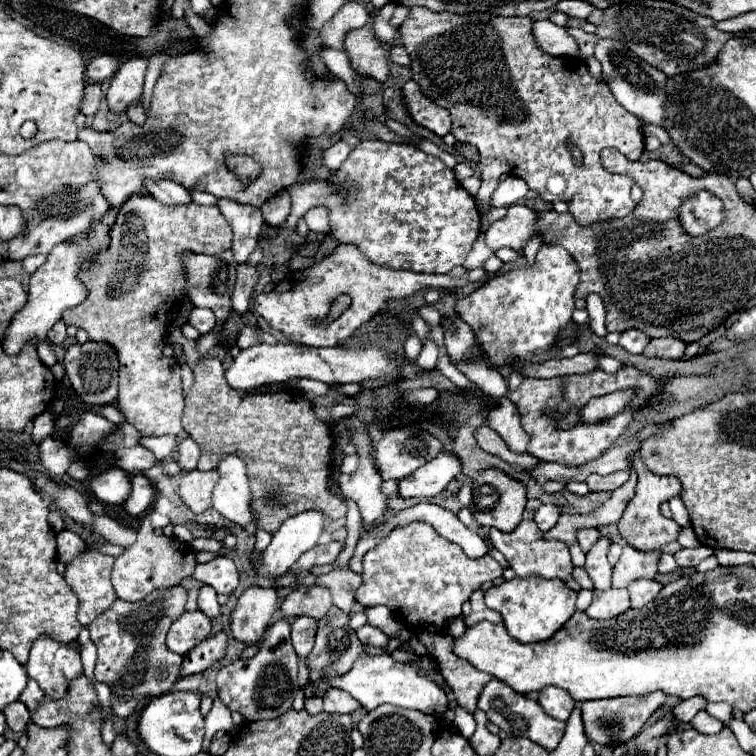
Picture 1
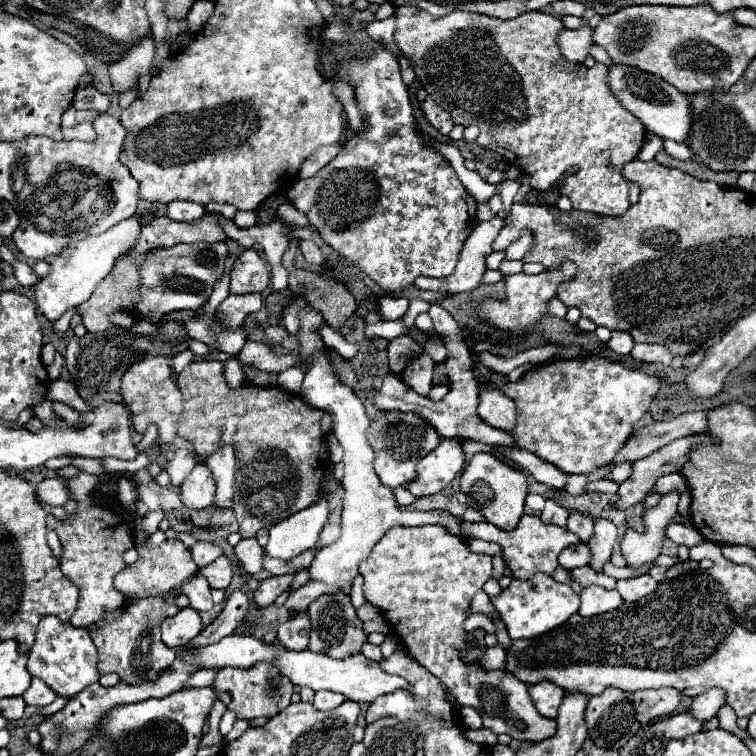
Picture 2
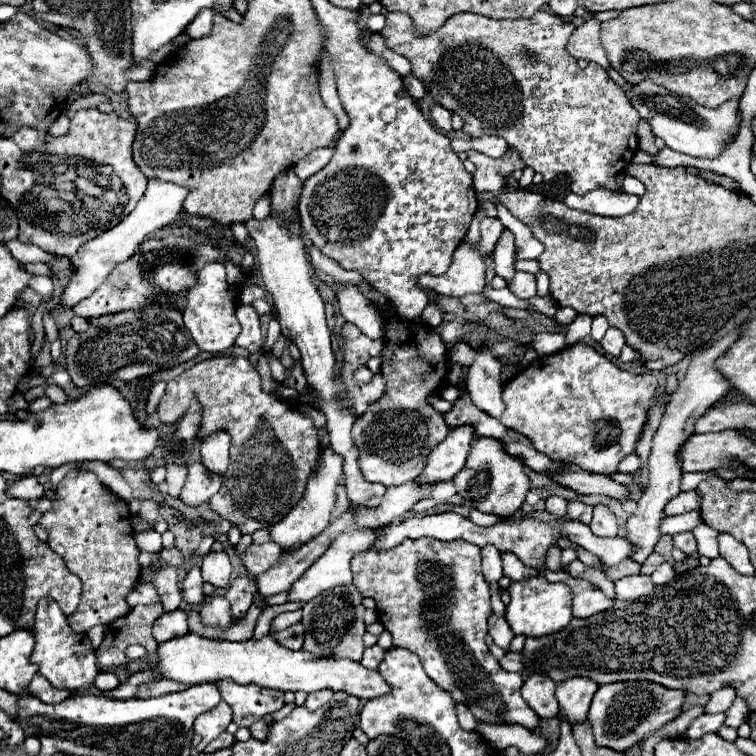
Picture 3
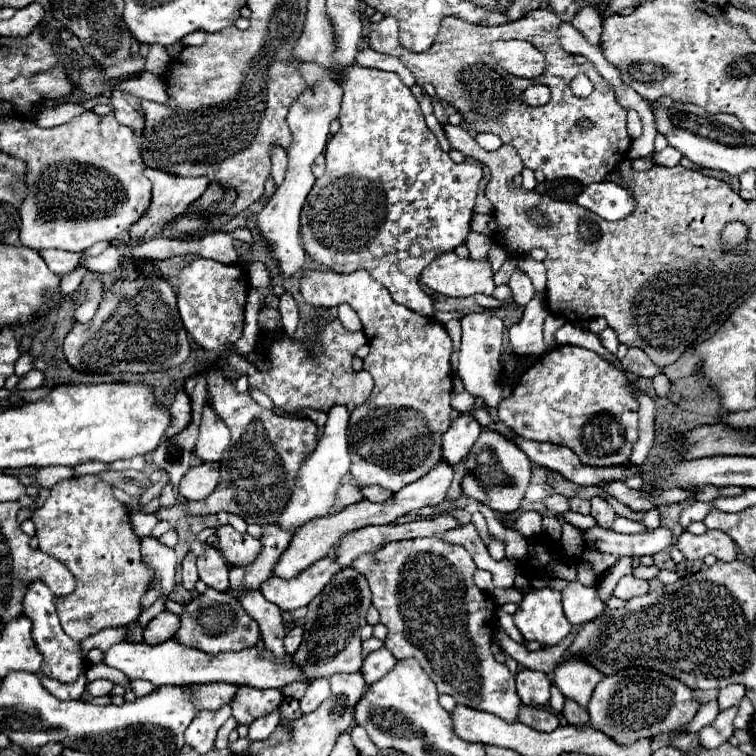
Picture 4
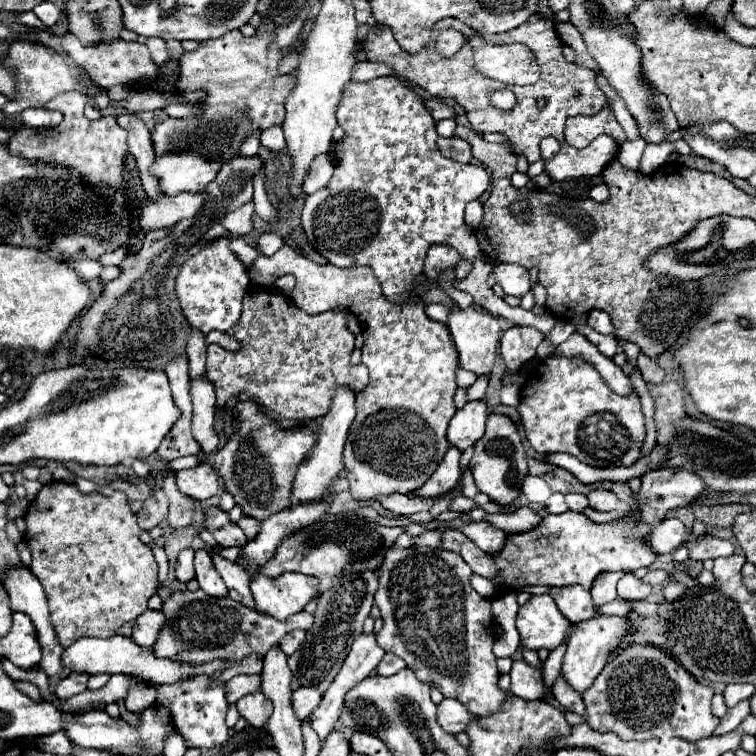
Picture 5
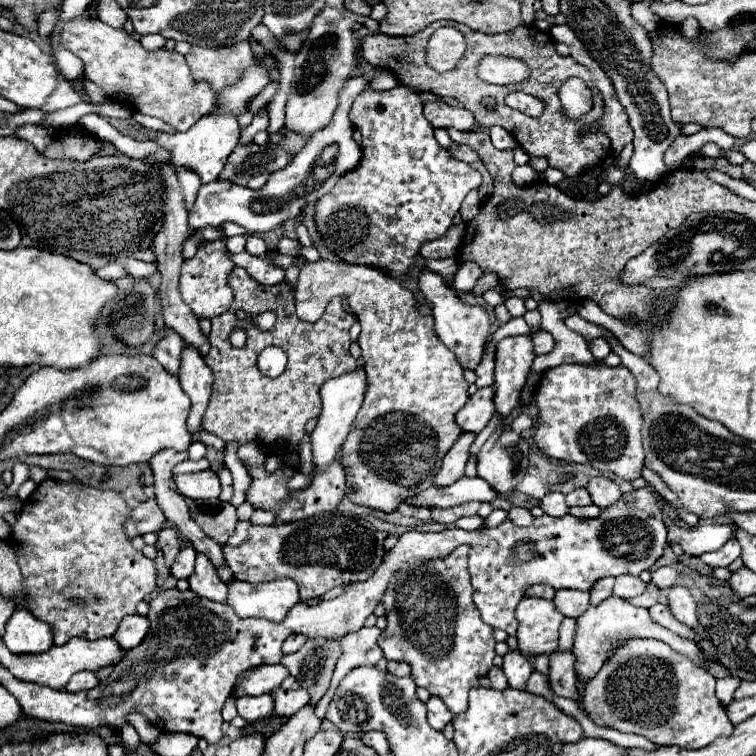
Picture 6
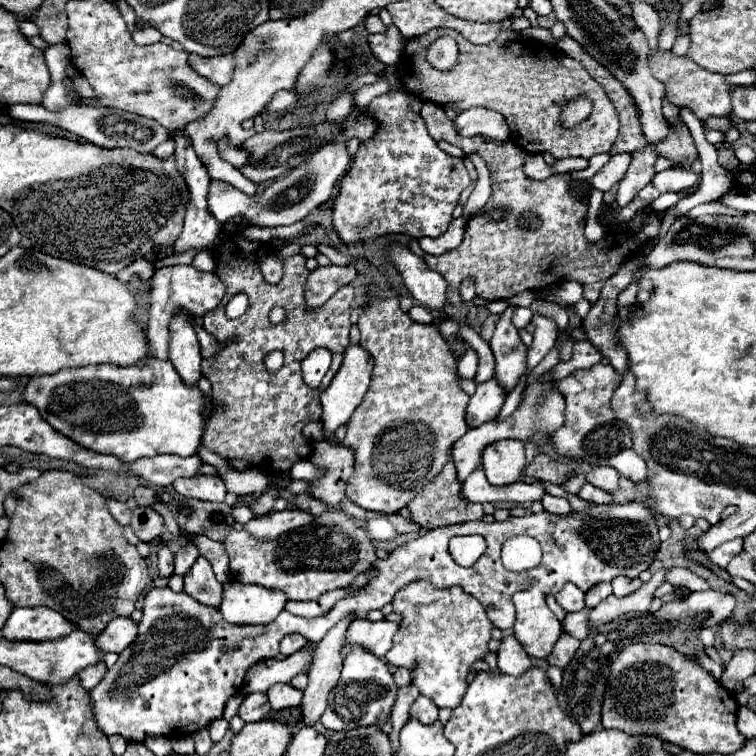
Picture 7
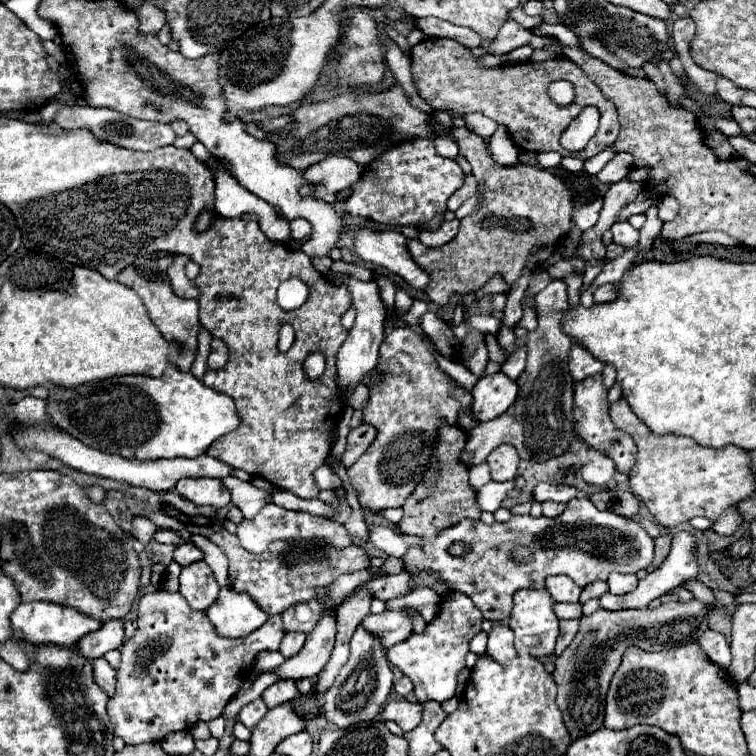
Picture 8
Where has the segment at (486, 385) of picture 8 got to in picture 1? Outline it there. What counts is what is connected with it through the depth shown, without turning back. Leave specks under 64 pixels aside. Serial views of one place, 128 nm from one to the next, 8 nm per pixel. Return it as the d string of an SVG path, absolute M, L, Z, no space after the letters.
M440 452L428 464L412 472L412 476L398 482L402 498L432 498L440 494L462 470L458 456Z

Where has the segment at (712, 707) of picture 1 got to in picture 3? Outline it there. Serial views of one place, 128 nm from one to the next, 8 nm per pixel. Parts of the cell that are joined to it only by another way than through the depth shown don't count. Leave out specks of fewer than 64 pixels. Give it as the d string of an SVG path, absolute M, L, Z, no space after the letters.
M736 698L734 704L728 708L726 714L728 714L728 718L726 718L726 726L738 730L738 728L748 720L748 714L750 714L748 702L744 702L742 698Z

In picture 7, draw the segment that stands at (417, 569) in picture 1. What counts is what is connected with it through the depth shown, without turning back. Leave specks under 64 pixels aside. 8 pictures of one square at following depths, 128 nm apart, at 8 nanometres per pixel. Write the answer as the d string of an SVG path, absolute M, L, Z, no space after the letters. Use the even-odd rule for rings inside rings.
M454 536L452 538L452 558L456 564L474 564L482 556L486 544L482 536ZM412 582L404 590L400 590L394 600L394 612L400 612L404 616L400 630L394 636L394 646L390 652L384 656L386 662L390 662L396 668L406 668L412 674L412 684L418 686L422 696L428 696L438 708L456 708L466 692L466 676L468 668L472 662L480 660L484 654L488 654L488 640L490 640L490 630L492 624L486 618L486 612L482 604L474 598L468 596L462 588L434 588L432 584L426 582Z

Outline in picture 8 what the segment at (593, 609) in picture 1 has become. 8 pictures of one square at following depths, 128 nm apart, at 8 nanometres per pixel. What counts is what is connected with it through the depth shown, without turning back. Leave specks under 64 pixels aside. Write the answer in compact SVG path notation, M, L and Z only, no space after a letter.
M548 576L546 590L556 602L578 602L578 596L582 592L582 588L568 580L568 576Z

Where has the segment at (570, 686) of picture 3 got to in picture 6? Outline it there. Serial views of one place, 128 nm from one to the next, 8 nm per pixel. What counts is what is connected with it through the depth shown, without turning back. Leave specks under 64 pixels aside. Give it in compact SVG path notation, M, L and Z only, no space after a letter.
M610 596L604 602L600 602L598 606L590 606L580 618L578 618L578 626L576 626L576 640L574 640L574 648L572 652L576 654L576 672L580 680L590 680L596 676L596 672L602 668L602 664L608 658L608 648L612 648L614 640L624 640L624 638L658 638L662 642L666 642L672 650L682 652L684 656L688 656L694 664L708 668L708 660L704 658L704 652L700 650L698 644L694 644L692 640L680 638L676 634L672 634L670 630L662 628L660 624L656 624L654 620L650 620L650 614L646 608L638 608L634 604L630 604L624 598L618 596Z

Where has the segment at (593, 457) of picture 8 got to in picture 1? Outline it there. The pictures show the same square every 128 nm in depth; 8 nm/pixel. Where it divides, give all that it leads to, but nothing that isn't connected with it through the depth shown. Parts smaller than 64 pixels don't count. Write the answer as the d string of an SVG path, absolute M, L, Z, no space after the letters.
M600 536L598 542L586 554L586 566L584 568L590 574L596 590L612 588L612 582L610 582L612 580L612 568L610 568L608 560L606 560L610 544L612 544L612 540L608 536Z

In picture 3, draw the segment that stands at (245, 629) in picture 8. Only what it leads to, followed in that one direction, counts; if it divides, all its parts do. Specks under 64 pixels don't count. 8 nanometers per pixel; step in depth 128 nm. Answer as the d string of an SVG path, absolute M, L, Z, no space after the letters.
M364 528L364 530L354 530L354 532L348 532L348 534L342 534L338 536L332 546L292 584L292 588L288 590L288 602L300 602L300 604L306 604L310 602L314 596L318 596L322 590L328 590L328 588L334 588L334 586L342 586L342 584L350 584L352 582L352 572L350 572L350 560L354 554L358 552L364 552L370 548L370 544L374 542L374 532L372 528Z

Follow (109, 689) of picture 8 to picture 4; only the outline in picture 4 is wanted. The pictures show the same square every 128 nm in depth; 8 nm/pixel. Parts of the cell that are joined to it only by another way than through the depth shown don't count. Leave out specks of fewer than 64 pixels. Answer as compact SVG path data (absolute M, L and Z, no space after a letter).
M82 672L78 676L76 682L72 684L62 684L62 682L56 682L44 674L40 674L40 682L44 684L44 688L56 696L58 700L80 700L82 694L84 694L84 688L86 688L86 672Z

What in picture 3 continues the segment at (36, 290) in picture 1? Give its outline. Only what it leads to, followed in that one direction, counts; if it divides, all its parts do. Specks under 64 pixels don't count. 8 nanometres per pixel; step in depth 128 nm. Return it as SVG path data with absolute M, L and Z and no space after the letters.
M148 180L148 188L146 188L142 200L138 202L138 206L120 224L116 224L108 232L100 234L98 238L86 242L84 246L80 246L76 256L72 256L72 264L76 266L76 272L74 272L70 284L66 286L58 306L74 306L80 300L84 300L86 296L90 296L104 282L104 278L112 272L112 268L116 264L126 262L136 252L136 248L140 248L140 244L146 240L148 234L152 234L160 228L172 226L180 218L186 196L188 196L188 188L184 188L184 186L178 186L172 182L162 182L162 180Z

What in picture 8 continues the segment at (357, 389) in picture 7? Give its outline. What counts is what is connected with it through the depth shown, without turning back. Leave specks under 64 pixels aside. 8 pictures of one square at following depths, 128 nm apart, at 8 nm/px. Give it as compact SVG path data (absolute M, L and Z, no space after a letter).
M342 276L342 284L350 290L352 294L352 308L356 310L356 320L354 326L348 332L346 342L342 344L338 352L338 384L344 390L344 396L348 396L360 382L364 374L376 368L378 364L378 348L382 344L382 334L384 334L384 316L386 316L386 306L380 298L380 288L376 282L360 282L352 276Z

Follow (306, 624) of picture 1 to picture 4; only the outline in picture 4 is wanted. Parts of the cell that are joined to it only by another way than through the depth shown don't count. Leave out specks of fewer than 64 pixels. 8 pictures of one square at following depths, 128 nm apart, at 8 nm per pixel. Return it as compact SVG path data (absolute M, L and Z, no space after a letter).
M292 628L292 630L288 630L286 632L286 638L284 638L284 648L286 648L286 652L292 656L296 650L298 650L298 646L300 646L300 642L302 642L302 628Z

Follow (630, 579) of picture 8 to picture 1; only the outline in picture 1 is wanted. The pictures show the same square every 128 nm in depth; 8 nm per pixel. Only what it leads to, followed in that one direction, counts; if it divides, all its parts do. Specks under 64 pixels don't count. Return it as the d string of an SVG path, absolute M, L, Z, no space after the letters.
M634 580L632 584L628 584L628 594L630 594L630 604L632 608L642 608L646 606L650 600L656 598L656 594L662 590L662 584L656 580Z

